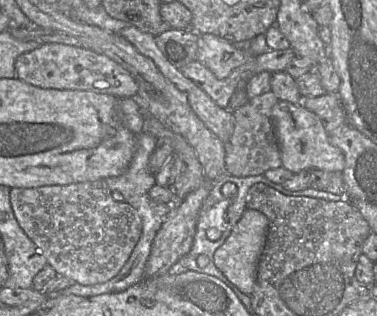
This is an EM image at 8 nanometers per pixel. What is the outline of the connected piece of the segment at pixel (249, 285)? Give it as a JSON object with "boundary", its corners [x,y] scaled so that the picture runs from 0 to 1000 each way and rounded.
{"boundary":[[[653,661],[594,772],[568,804],[573,845],[639,924],[666,934],[682,880],[684,832],[700,788],[711,731],[711,693],[690,668]]]}

